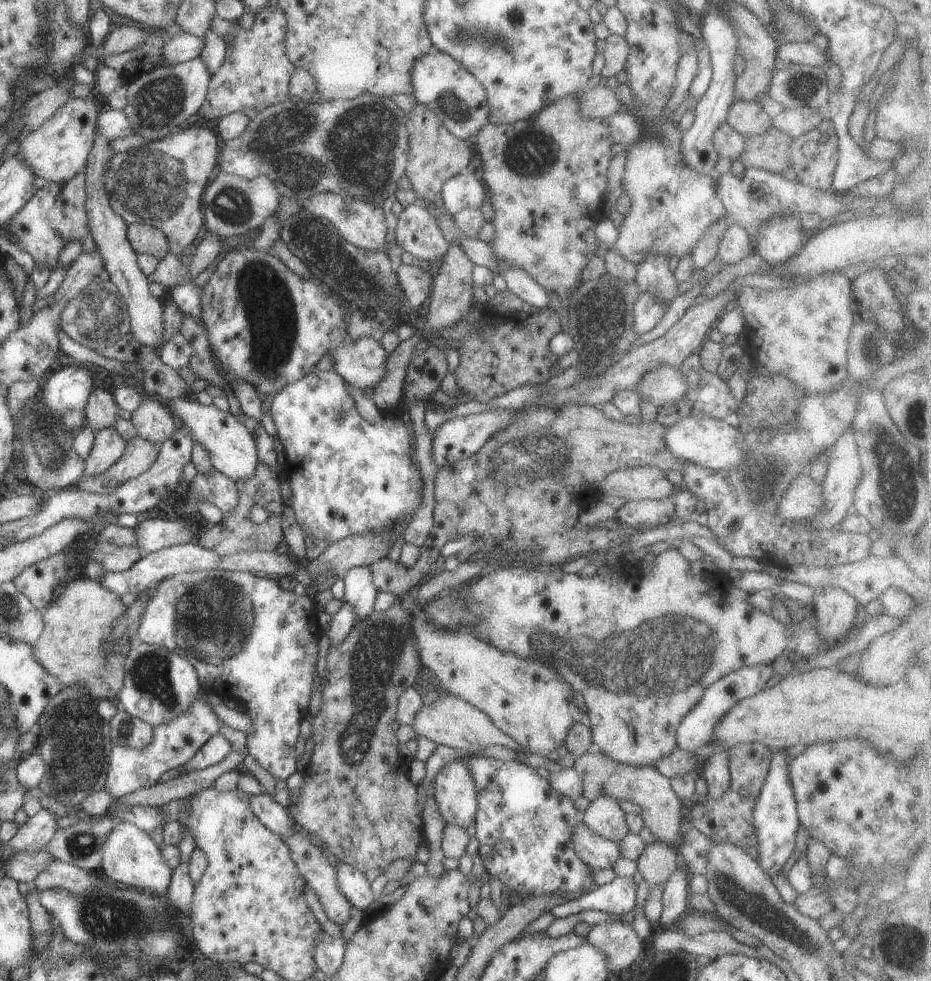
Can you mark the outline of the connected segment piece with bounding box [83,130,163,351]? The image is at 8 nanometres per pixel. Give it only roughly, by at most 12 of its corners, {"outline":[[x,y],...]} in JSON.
{"outline":[[95,130],[84,166],[88,230],[131,336],[163,344],[161,299],[136,262],[103,174],[113,156]]}

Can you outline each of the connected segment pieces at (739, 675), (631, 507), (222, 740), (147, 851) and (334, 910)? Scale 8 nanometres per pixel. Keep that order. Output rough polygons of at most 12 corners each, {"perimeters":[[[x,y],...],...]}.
{"perimeters":[[[771,663],[710,684],[675,728],[676,748],[709,743],[731,704],[774,680]],[[672,495],[627,501],[616,518],[629,528],[651,528],[675,515]],[[217,732],[185,764],[188,773],[217,764],[232,741]],[[118,821],[97,872],[165,896],[172,873],[148,833]],[[299,829],[281,836],[328,920],[343,926],[351,905],[324,853]]]}

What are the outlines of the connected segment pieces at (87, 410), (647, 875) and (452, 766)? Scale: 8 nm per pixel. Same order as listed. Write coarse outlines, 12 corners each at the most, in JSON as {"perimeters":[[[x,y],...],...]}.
{"perimeters":[[[89,389],[83,423],[95,433],[112,428],[117,410],[112,395]],[[655,840],[644,845],[636,870],[648,889],[679,865],[677,850]],[[460,758],[432,778],[445,824],[466,829],[476,813],[476,781]]]}

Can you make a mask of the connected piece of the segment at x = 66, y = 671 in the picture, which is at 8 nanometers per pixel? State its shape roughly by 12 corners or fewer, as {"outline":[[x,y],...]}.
{"outline":[[77,578],[43,609],[30,646],[60,688],[119,692],[126,655],[107,652],[127,610]]}

